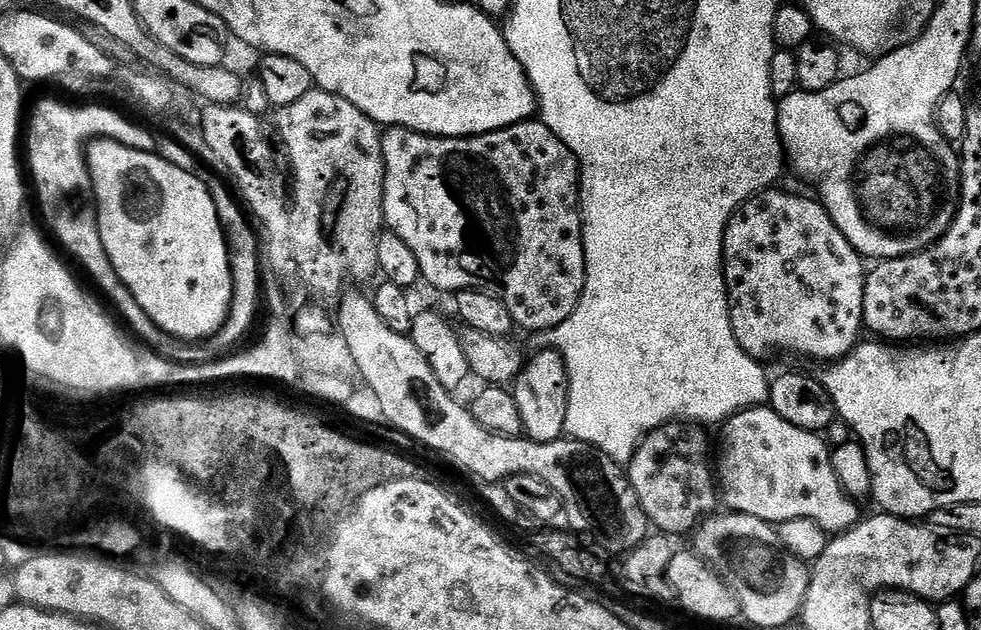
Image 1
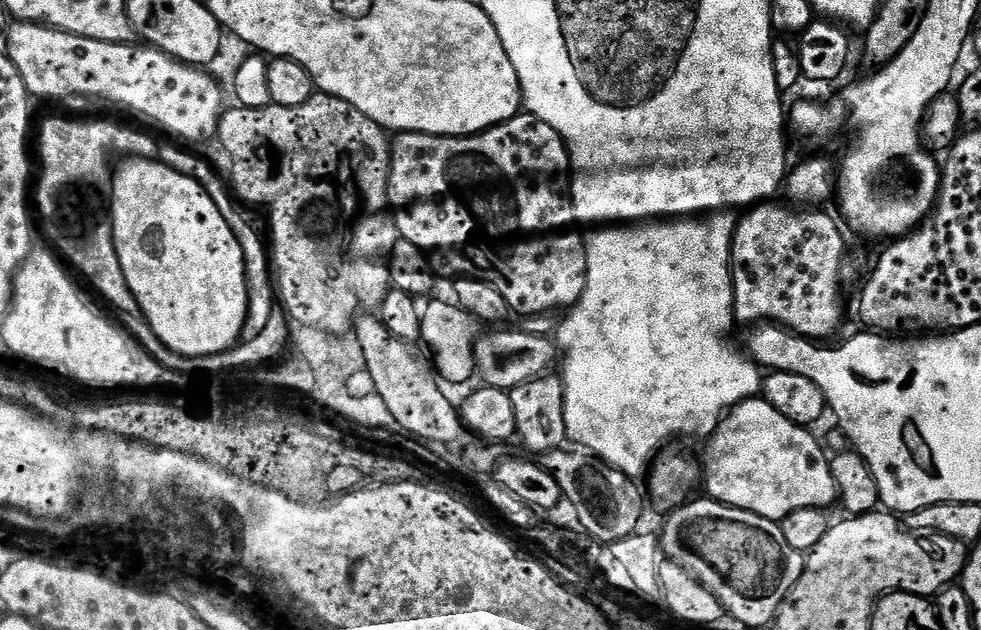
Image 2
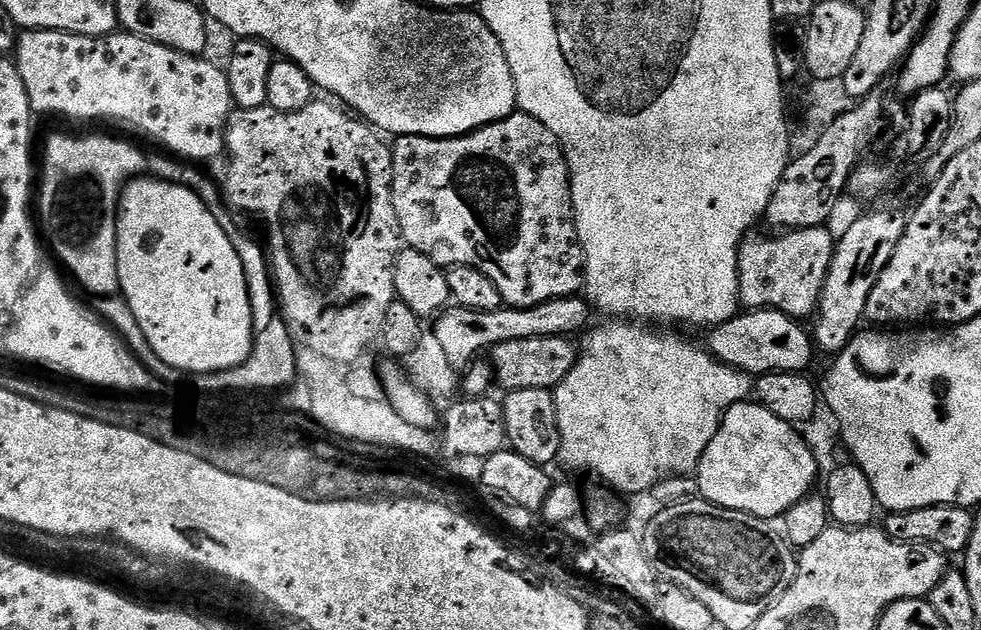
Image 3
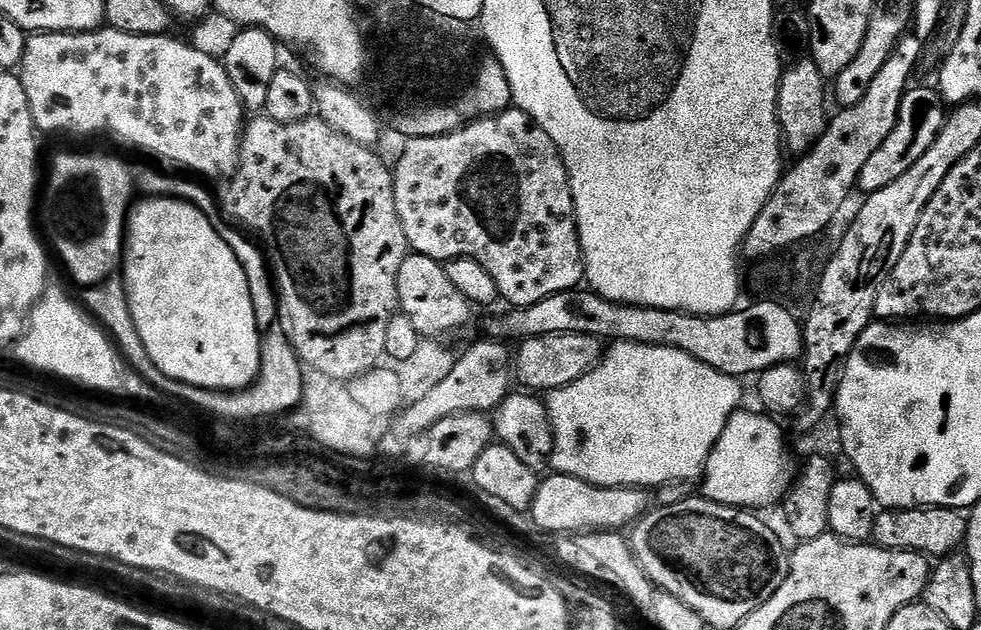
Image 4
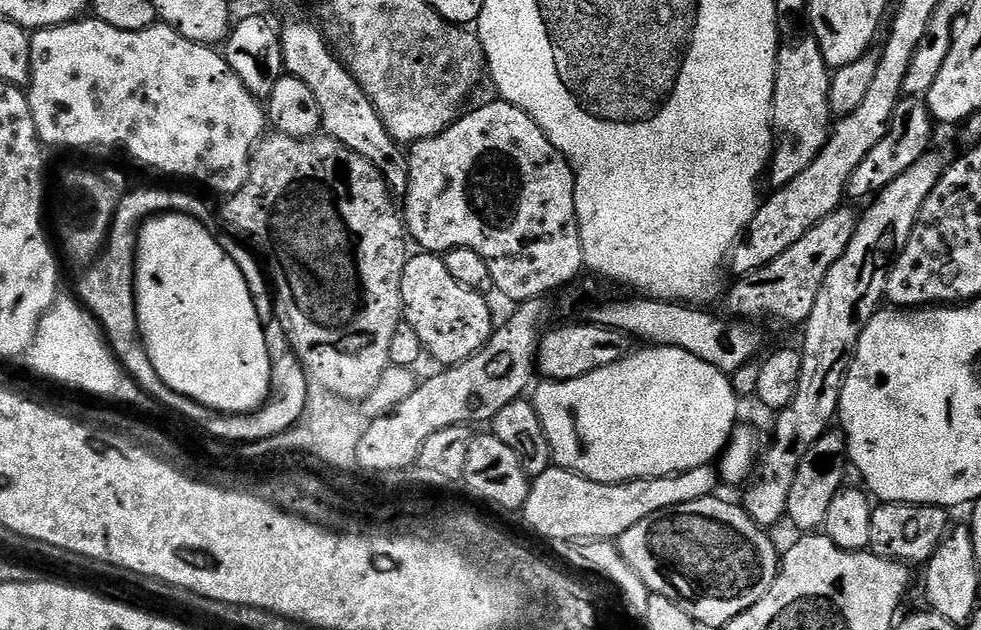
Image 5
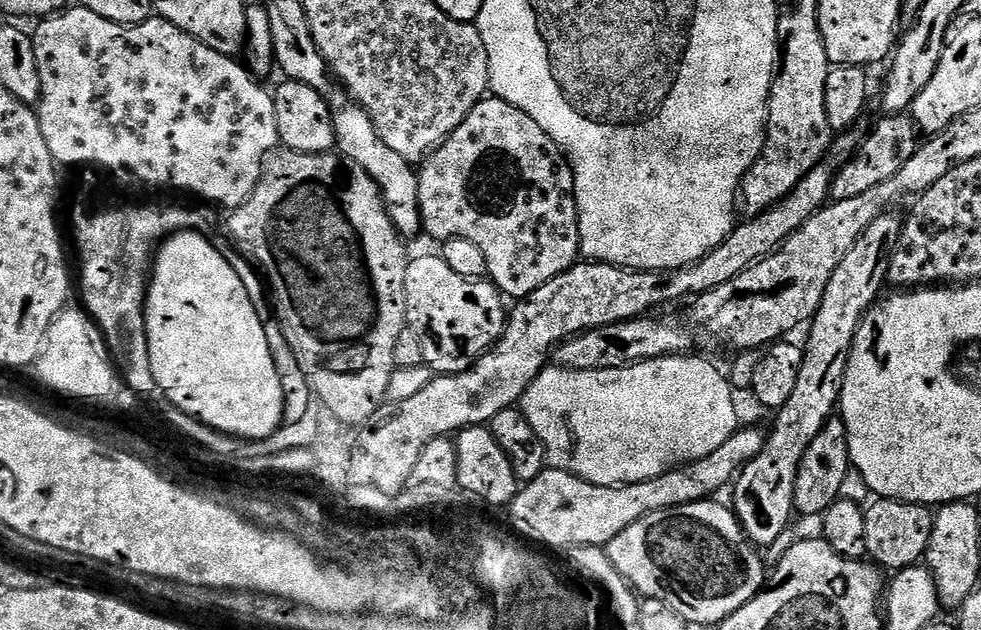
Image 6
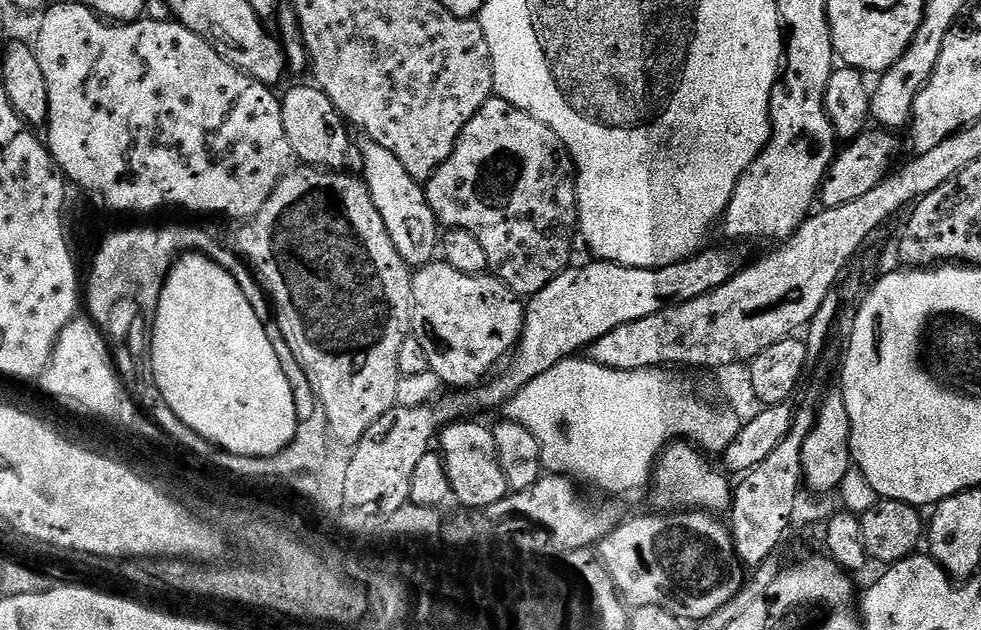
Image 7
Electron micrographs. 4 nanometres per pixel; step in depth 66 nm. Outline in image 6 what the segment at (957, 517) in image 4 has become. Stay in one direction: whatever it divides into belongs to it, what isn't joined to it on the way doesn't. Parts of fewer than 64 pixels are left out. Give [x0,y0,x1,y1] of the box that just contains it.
[863,499,934,574]

